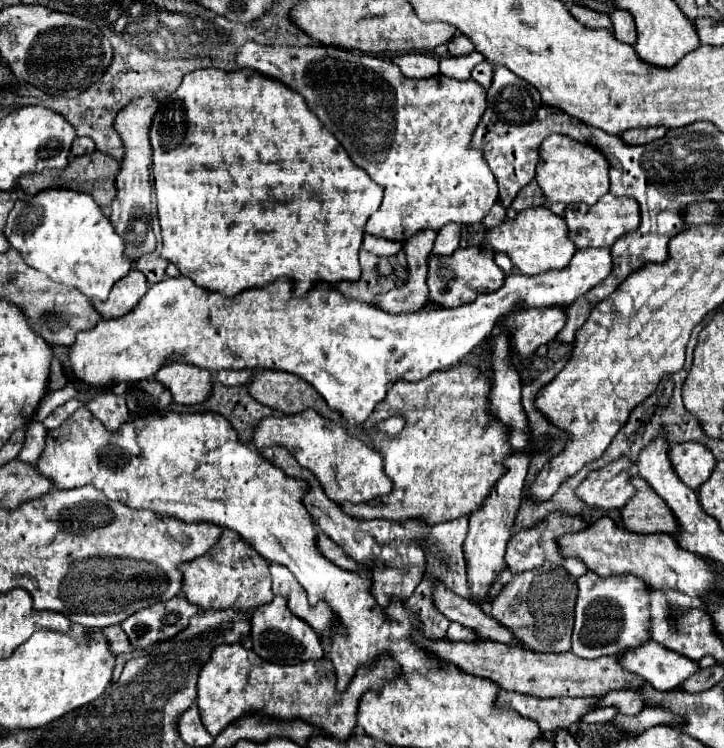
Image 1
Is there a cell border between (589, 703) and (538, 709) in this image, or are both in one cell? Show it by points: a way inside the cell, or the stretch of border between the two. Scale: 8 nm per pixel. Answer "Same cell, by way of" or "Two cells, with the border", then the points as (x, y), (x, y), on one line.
Same cell, by way of (562, 719)

